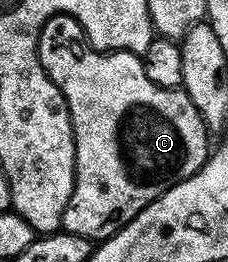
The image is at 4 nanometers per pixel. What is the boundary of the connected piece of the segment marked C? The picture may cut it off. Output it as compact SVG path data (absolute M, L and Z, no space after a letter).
M49 16L47 22L41 28L37 39L37 57L43 66L43 70L59 86L59 90L65 99L65 105L69 111L69 121L73 127L73 140L75 141L75 158L77 159L77 173L73 179L73 193L63 210L61 228L71 234L79 234L83 238L100 242L108 240L117 233L124 224L131 222L151 202L155 202L168 188L183 182L191 174L198 172L209 158L211 143L209 144L210 129L205 127L205 119L199 114L195 102L185 93L184 88L164 88L155 86L155 82L147 79L143 74L143 62L140 55L135 52L102 52L90 46L85 38L85 30L73 16Z

